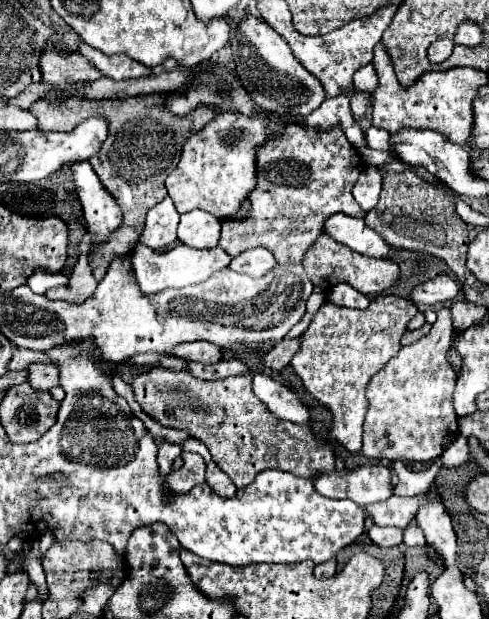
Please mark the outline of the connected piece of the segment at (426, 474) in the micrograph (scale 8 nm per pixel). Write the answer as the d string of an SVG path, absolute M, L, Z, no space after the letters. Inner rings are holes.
M440 459L434 461L434 465L430 469L422 472L414 472L410 470L402 461L394 461L392 463L398 476L398 485L394 489L394 495L420 495L424 491L428 491L428 487L432 485L434 477L440 471Z

